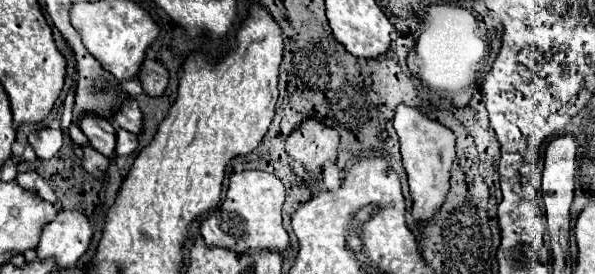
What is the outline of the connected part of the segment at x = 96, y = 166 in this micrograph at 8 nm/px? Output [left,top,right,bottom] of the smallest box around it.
[80,144,108,176]

